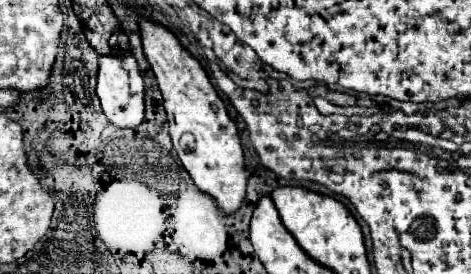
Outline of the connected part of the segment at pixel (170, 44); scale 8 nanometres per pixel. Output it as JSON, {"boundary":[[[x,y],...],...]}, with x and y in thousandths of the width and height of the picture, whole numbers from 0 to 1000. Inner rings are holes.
{"boundary":[[[295,73],[295,124],[304,153],[304,197],[338,299],[338,328],[346,343],[346,387],[355,409],[359,482],[372,533],[372,555],[389,599],[389,613],[406,635],[414,679],[439,708],[448,708],[465,759],[486,781],[507,759],[520,723],[524,628],[516,591],[516,540],[507,518],[503,467],[495,438],[482,423],[478,380],[452,321],[431,241],[406,204],[401,182],[384,168],[376,131],[325,80]]]}

